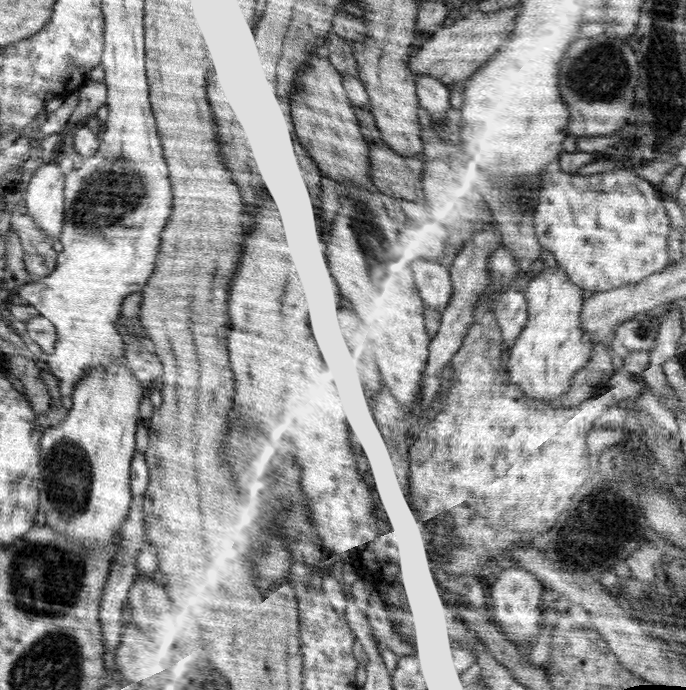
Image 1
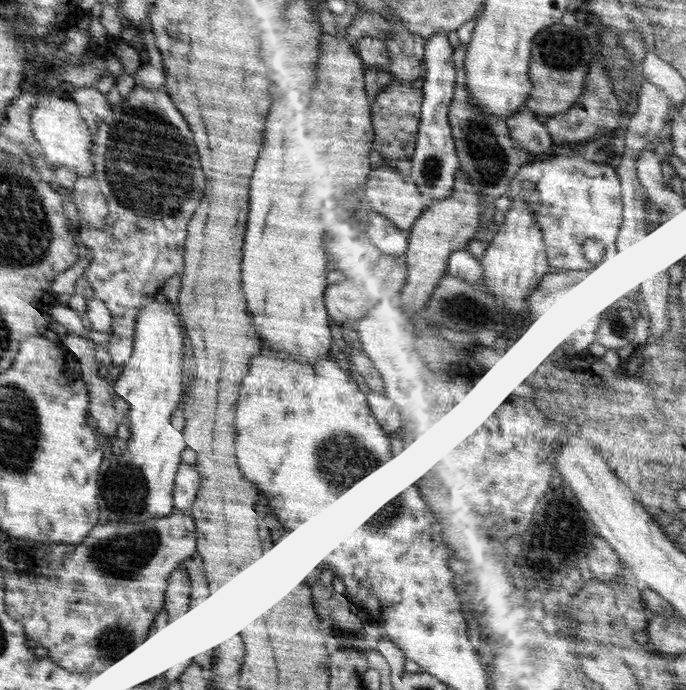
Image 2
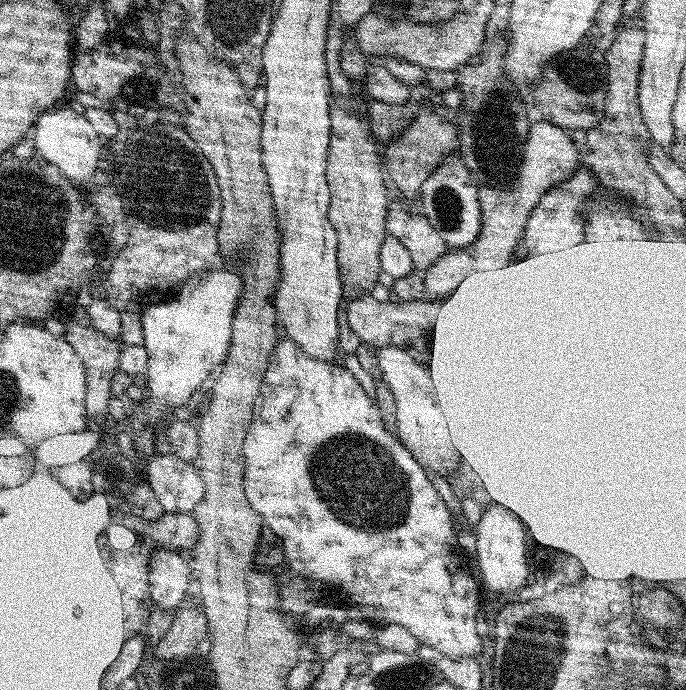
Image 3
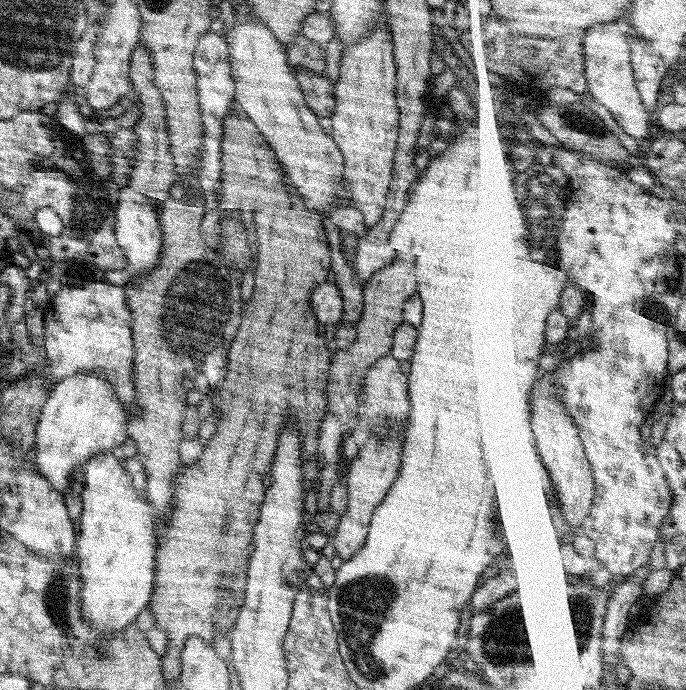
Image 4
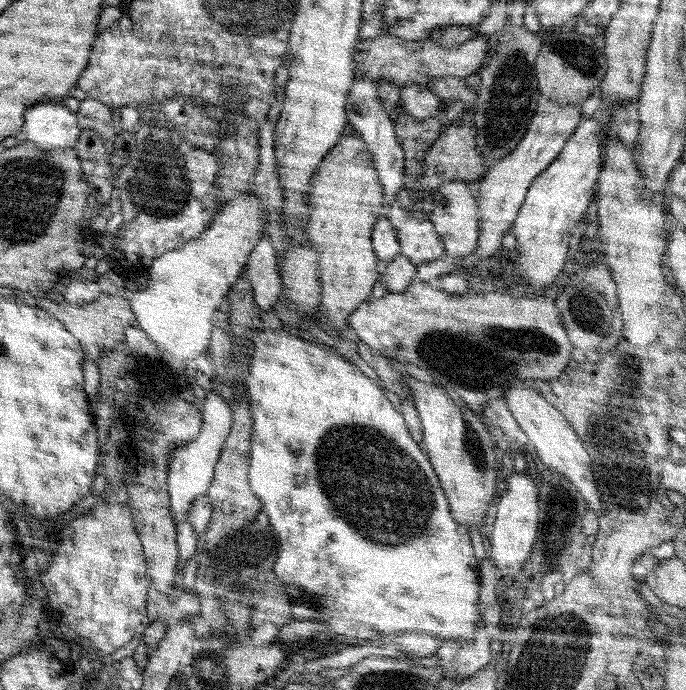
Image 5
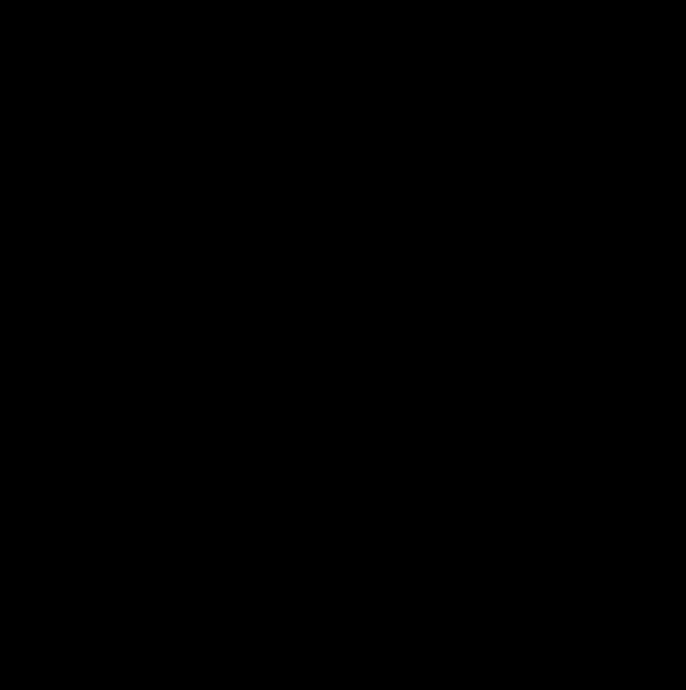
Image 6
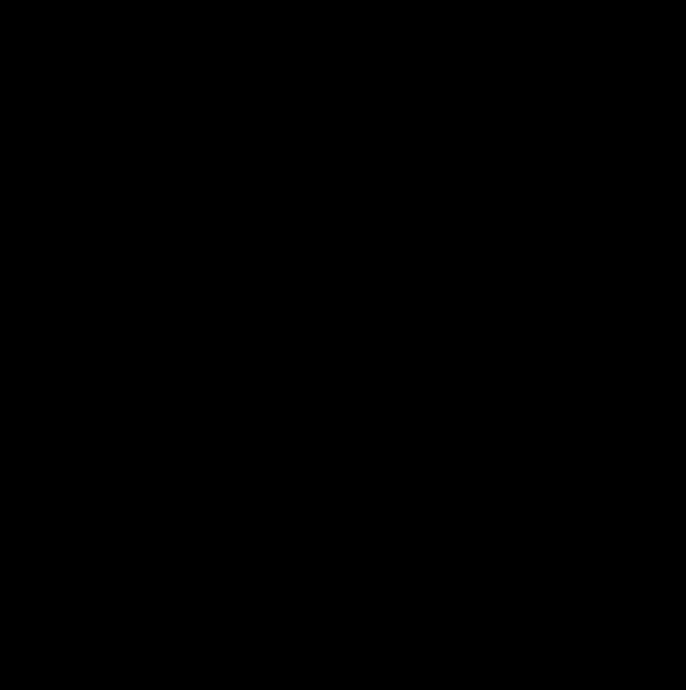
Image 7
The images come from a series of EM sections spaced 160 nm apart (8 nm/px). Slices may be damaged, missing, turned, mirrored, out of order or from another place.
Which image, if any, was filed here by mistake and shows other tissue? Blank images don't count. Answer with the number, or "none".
none

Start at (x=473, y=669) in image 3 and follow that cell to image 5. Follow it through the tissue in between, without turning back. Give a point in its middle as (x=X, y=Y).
(x=463, y=662)

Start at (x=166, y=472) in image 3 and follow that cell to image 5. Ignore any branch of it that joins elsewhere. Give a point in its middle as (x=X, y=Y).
(x=191, y=471)

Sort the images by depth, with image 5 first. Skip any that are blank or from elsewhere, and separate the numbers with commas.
5, 3, 2, 1, 4

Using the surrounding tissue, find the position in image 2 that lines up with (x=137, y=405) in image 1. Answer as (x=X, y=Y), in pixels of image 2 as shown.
(x=171, y=403)

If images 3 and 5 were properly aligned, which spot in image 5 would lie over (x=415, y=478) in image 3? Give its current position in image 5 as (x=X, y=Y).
(x=434, y=491)

